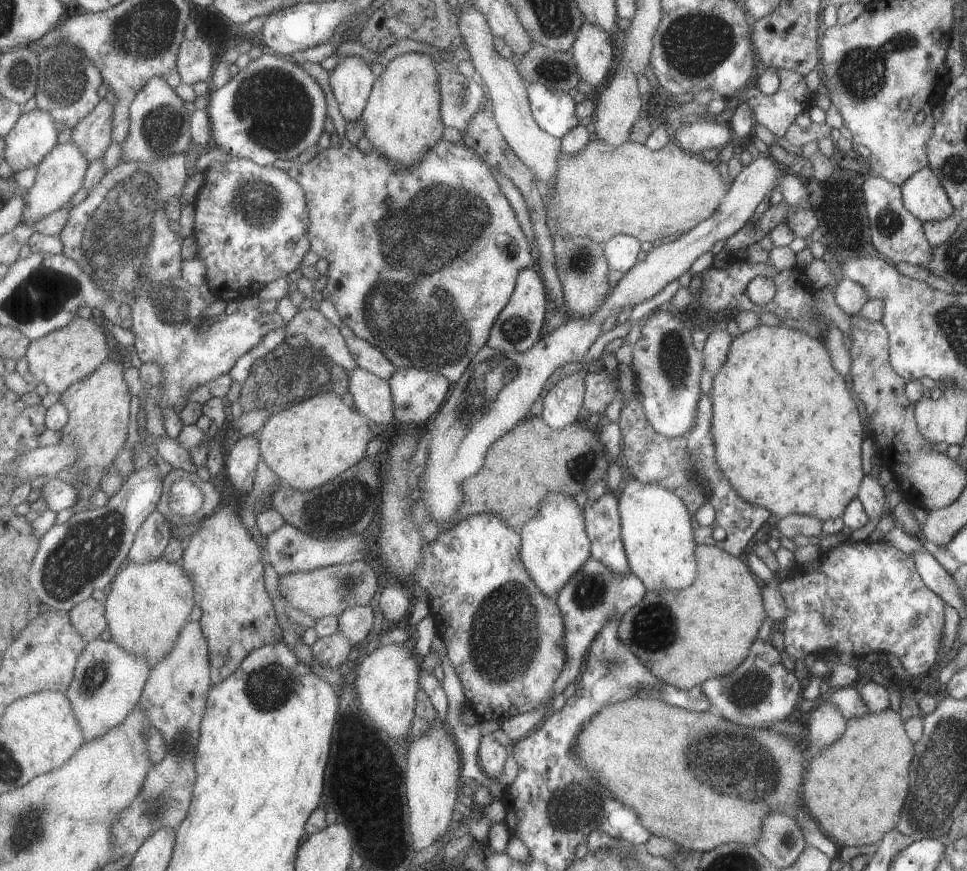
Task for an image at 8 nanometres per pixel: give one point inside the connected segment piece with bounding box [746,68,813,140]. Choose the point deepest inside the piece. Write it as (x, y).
(778, 111)

